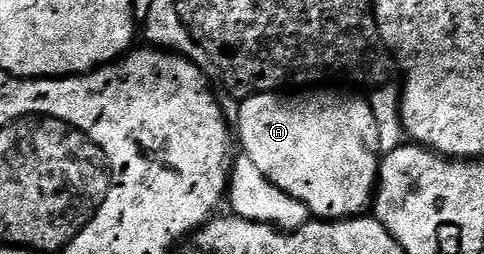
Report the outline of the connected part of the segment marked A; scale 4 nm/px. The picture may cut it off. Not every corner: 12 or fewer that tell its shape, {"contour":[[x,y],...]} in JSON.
{"contour":[[334,87],[251,93],[236,141],[340,221],[378,184],[376,115]]}

